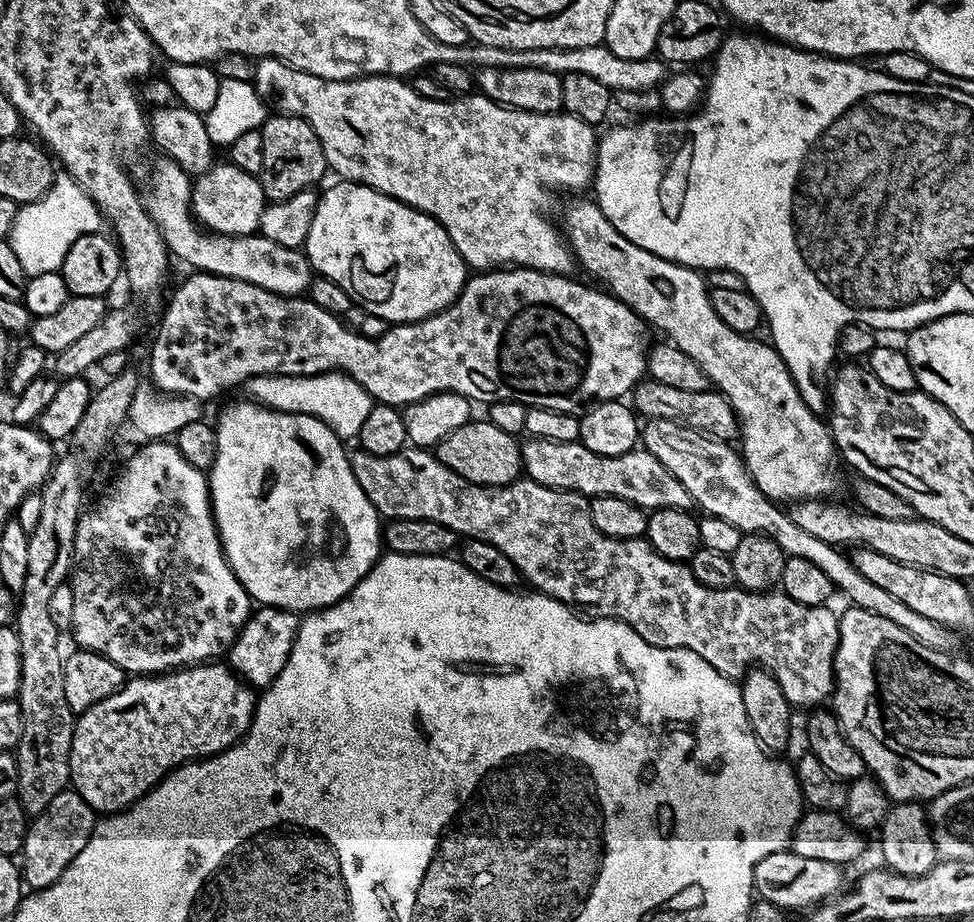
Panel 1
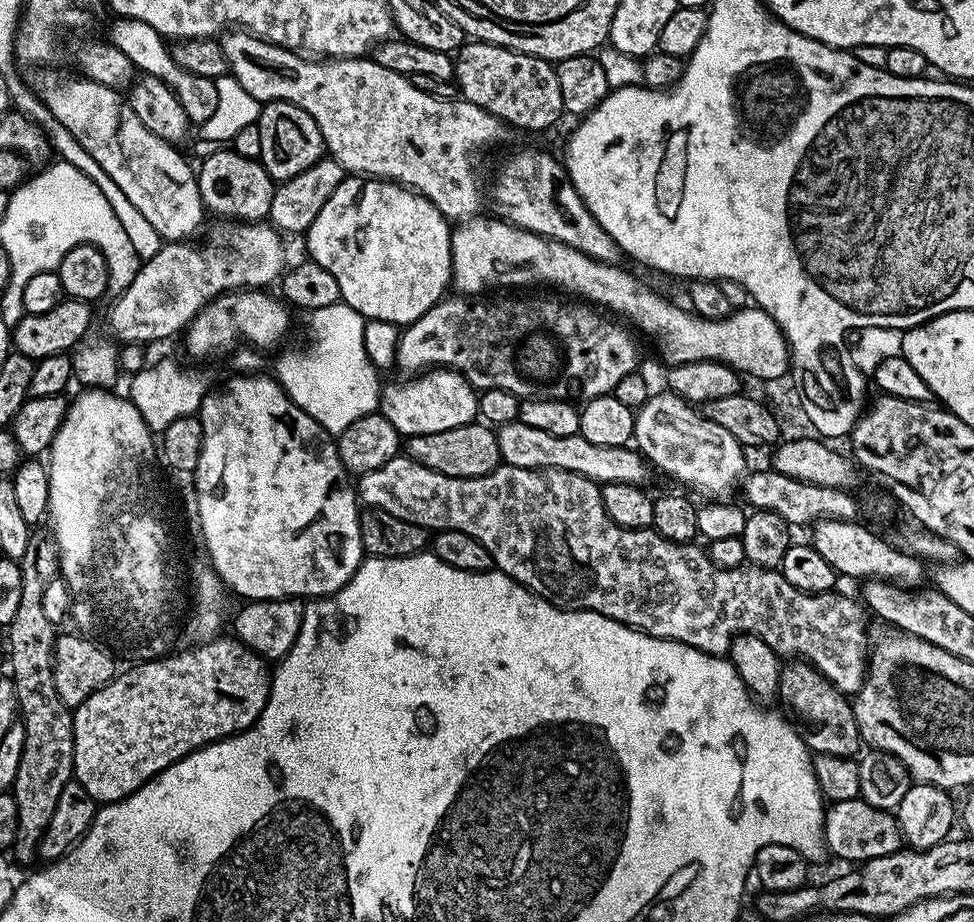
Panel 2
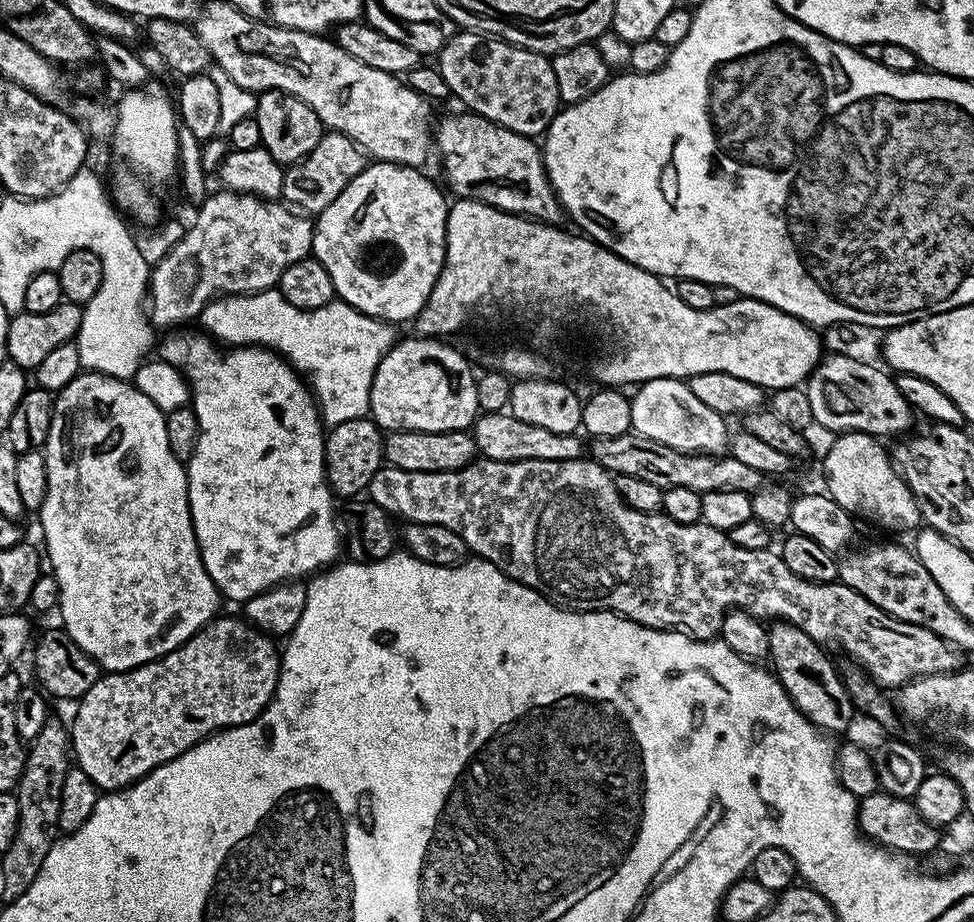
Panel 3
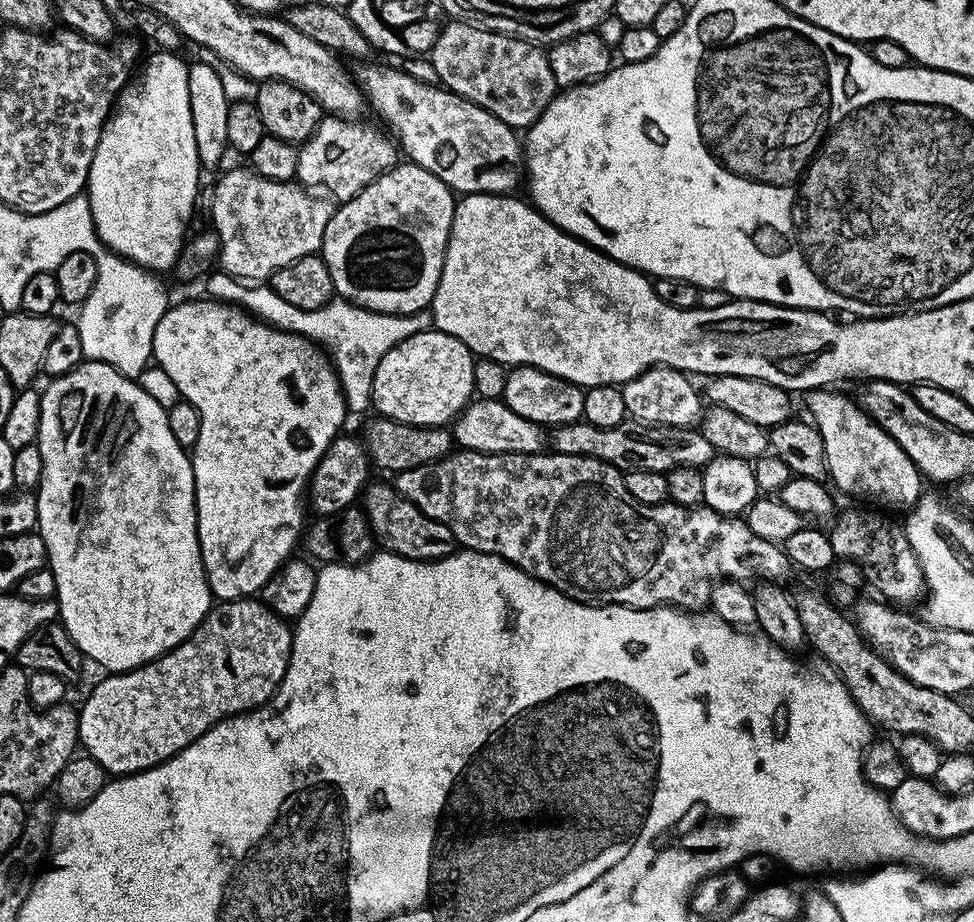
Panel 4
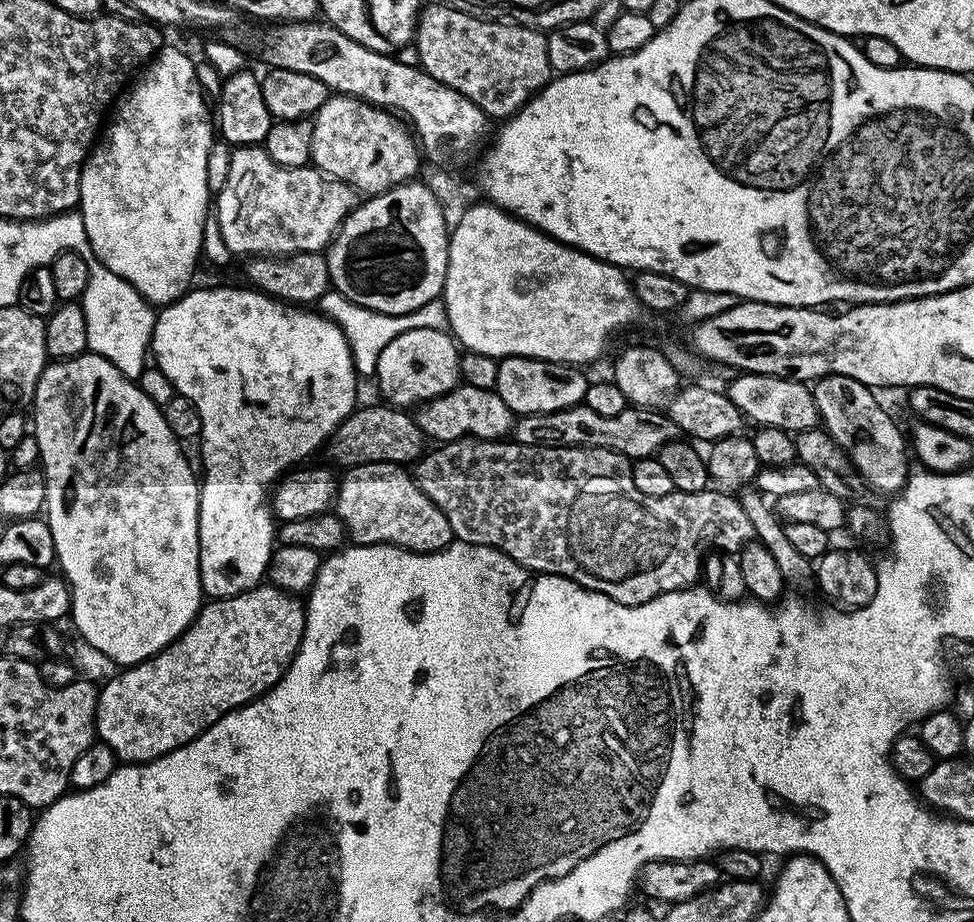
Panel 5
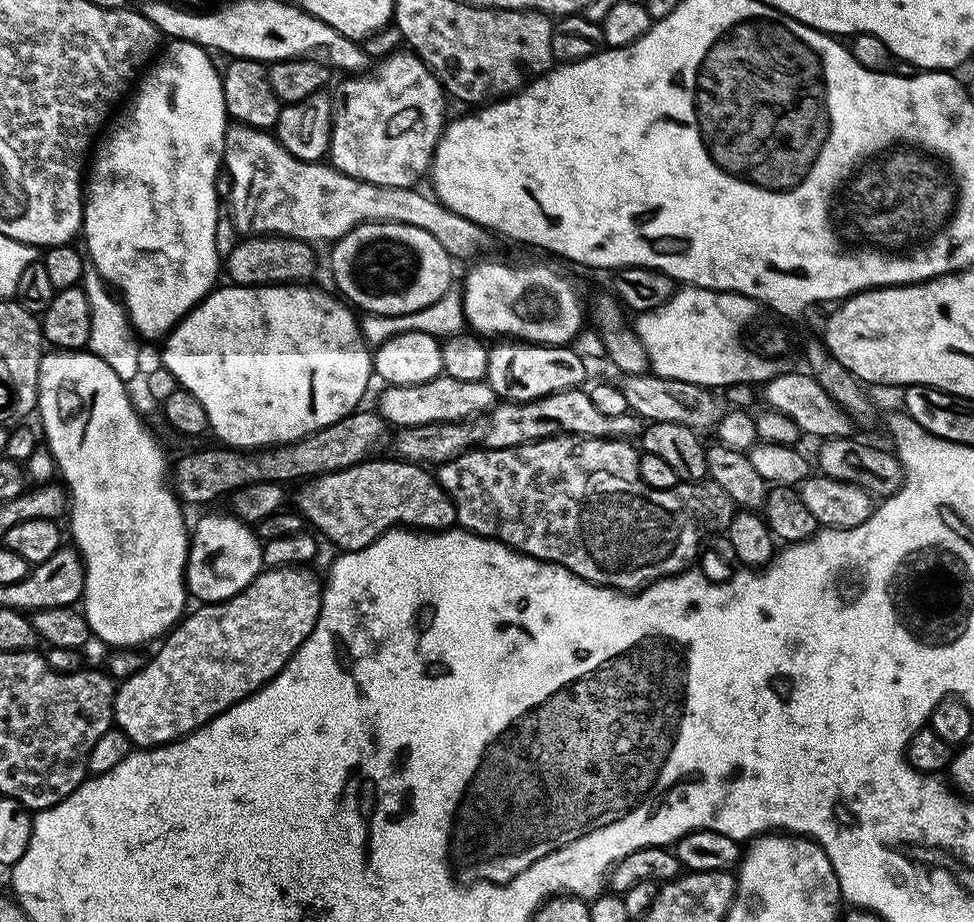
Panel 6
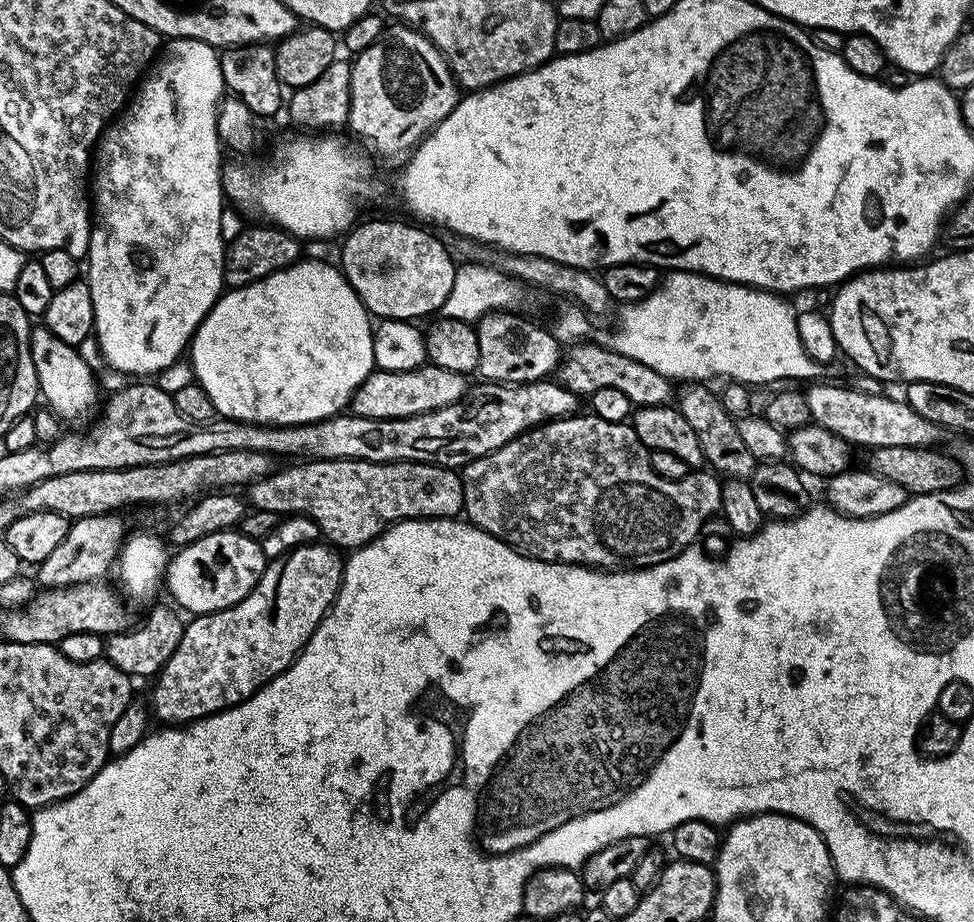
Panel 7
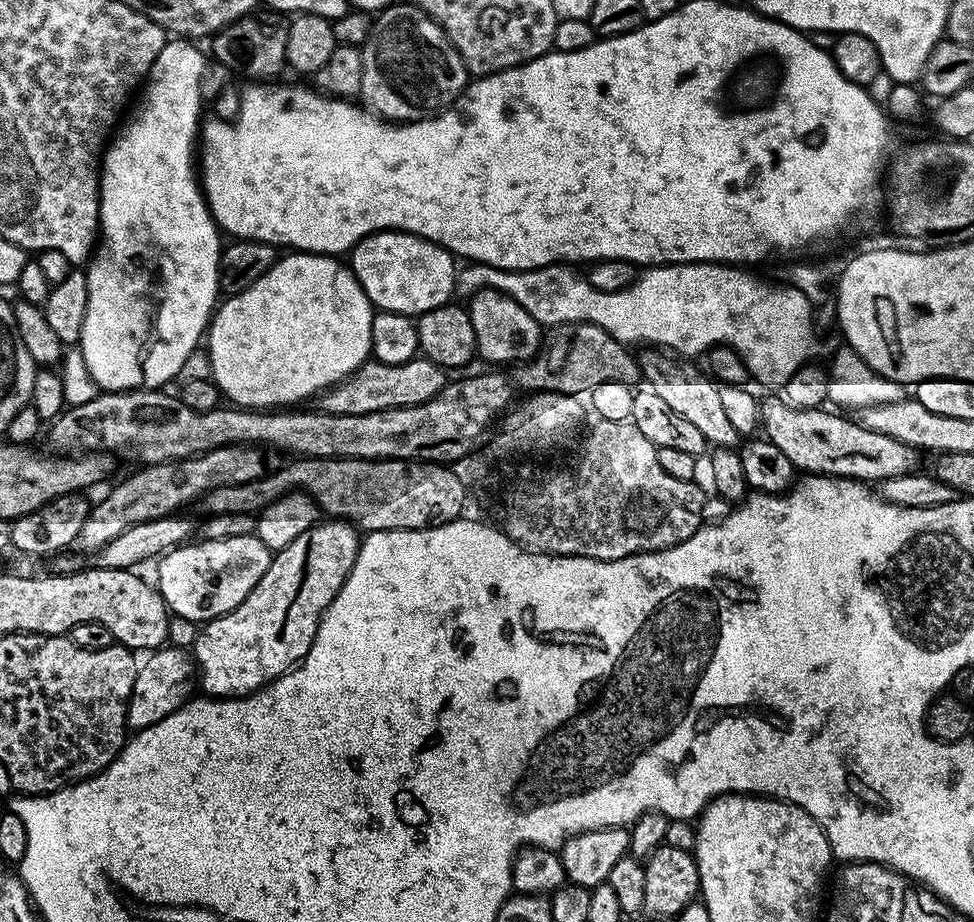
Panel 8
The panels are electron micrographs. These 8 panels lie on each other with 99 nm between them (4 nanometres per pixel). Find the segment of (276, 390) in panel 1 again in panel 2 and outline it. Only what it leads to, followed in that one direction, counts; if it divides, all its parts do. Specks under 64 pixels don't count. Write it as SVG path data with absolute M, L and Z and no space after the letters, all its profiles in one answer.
M341 302L308 312L306 318L312 344L297 352L281 351L274 379L284 388L294 406L306 410L329 436L339 438L346 426L354 426L358 418L366 418L380 406L382 380L376 377L376 368L368 357L368 344L364 341L366 317Z

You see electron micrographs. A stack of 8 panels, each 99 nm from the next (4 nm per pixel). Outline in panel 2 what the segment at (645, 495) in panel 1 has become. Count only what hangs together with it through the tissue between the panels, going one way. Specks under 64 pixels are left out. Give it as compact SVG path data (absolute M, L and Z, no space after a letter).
M520 420L499 425L496 432L500 455L503 463L515 468L557 468L566 472L577 472L603 486L610 482L630 482L647 485L650 465L635 447L594 446L594 442L586 442L579 434L559 436L546 434L546 430L538 430L534 426L526 426Z

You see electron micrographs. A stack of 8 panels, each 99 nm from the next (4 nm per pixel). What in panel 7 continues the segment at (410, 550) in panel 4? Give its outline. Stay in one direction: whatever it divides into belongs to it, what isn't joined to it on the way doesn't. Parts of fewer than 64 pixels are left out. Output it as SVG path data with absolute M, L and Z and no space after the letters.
M310 460L292 462L289 468L277 467L269 476L247 485L246 500L252 508L270 510L281 518L305 516L320 528L320 535L337 549L363 548L397 520L446 520L456 518L464 510L464 487L460 472L437 464L419 464L399 460L393 464L379 464L369 460Z

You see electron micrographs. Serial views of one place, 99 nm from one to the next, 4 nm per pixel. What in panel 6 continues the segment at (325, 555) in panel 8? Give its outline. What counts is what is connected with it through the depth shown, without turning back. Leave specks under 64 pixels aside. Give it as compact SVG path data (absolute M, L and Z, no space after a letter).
M308 566L268 568L237 596L219 600L217 604L201 603L193 612L191 609L159 641L160 649L145 659L141 669L119 681L116 700L112 703L115 727L121 728L137 749L157 748L160 744L170 744L190 735L273 680L288 665L302 642L306 642L320 617L324 589L321 577L316 577L312 570Z

